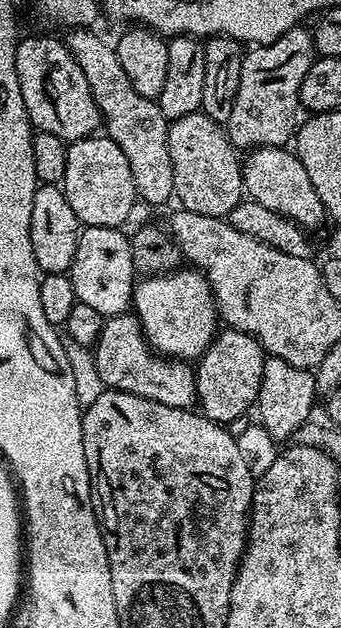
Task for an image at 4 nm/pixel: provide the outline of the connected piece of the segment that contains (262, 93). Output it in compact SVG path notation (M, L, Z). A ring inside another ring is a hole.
M304 29L287 30L278 40L253 45L245 53L238 96L234 96L234 109L226 124L228 139L237 151L251 152L257 146L287 147L295 139L302 114L302 80L318 57L313 31Z

